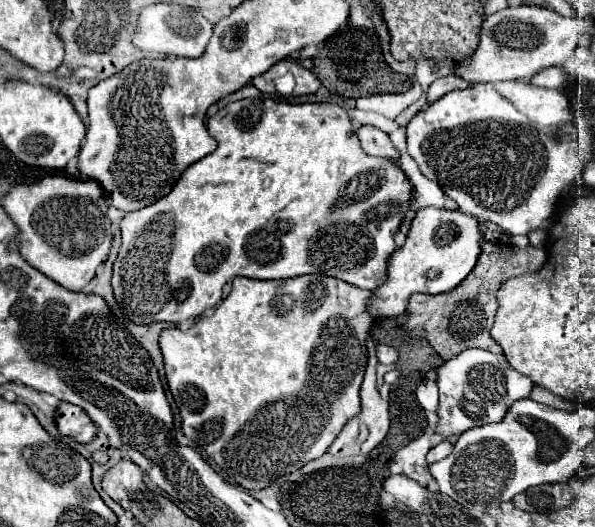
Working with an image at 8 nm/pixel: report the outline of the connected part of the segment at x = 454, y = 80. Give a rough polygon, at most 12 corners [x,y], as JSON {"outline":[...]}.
{"outline":[[458,75],[436,79],[428,89],[428,103],[442,95],[470,87]]}

